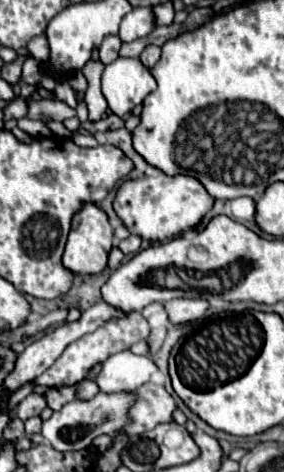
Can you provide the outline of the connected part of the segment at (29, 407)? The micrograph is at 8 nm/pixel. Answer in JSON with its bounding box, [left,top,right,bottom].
[17,393,45,421]

